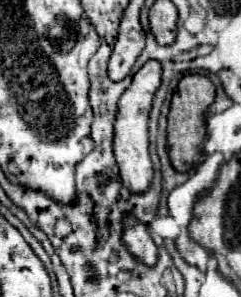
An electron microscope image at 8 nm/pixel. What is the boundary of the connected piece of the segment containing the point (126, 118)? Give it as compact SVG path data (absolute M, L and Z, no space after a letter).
M147 61L133 77L131 87L123 93L119 101L119 117L115 123L115 159L121 173L121 183L129 189L129 193L145 193L153 179L153 163L149 155L149 111L153 105L153 95L161 85L161 63Z

